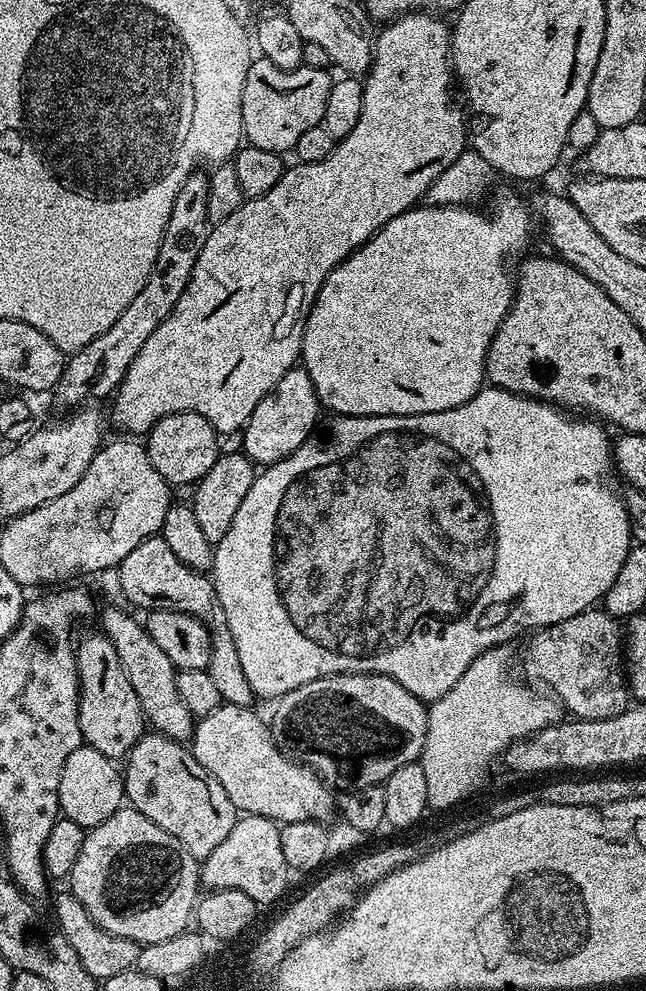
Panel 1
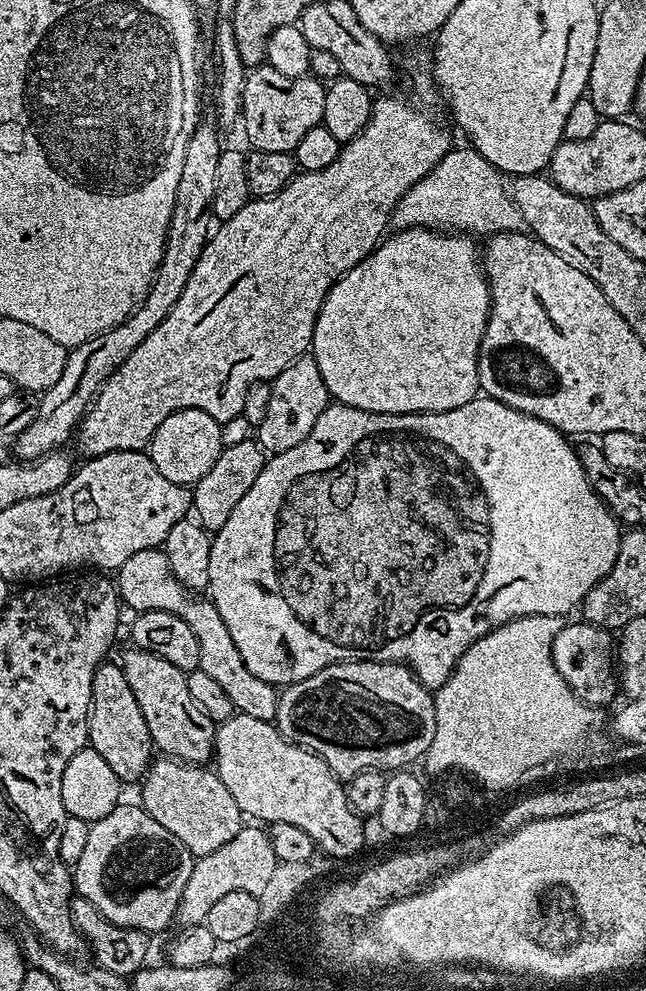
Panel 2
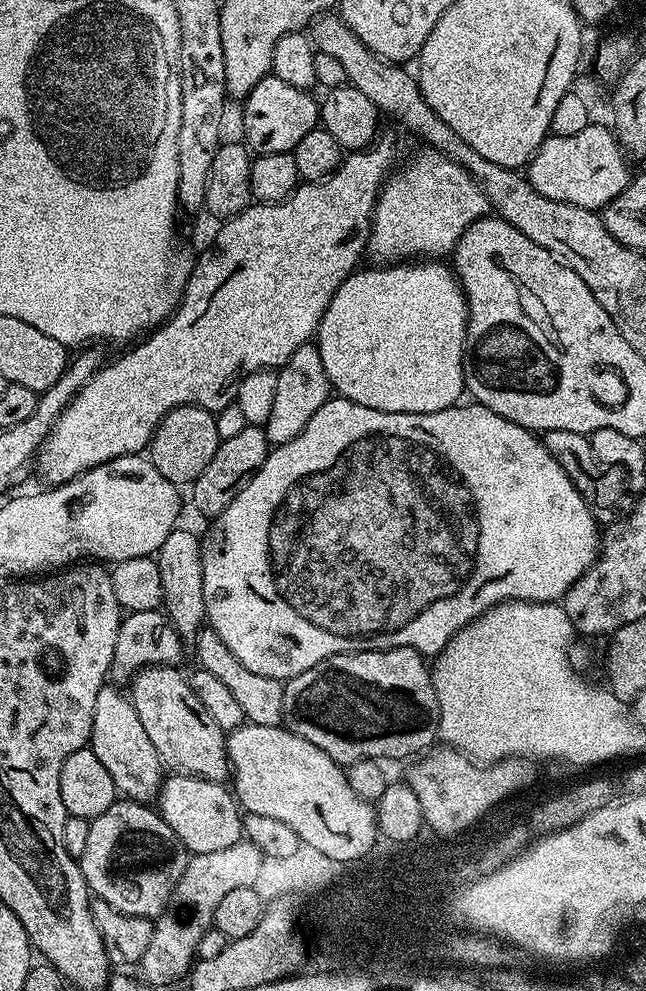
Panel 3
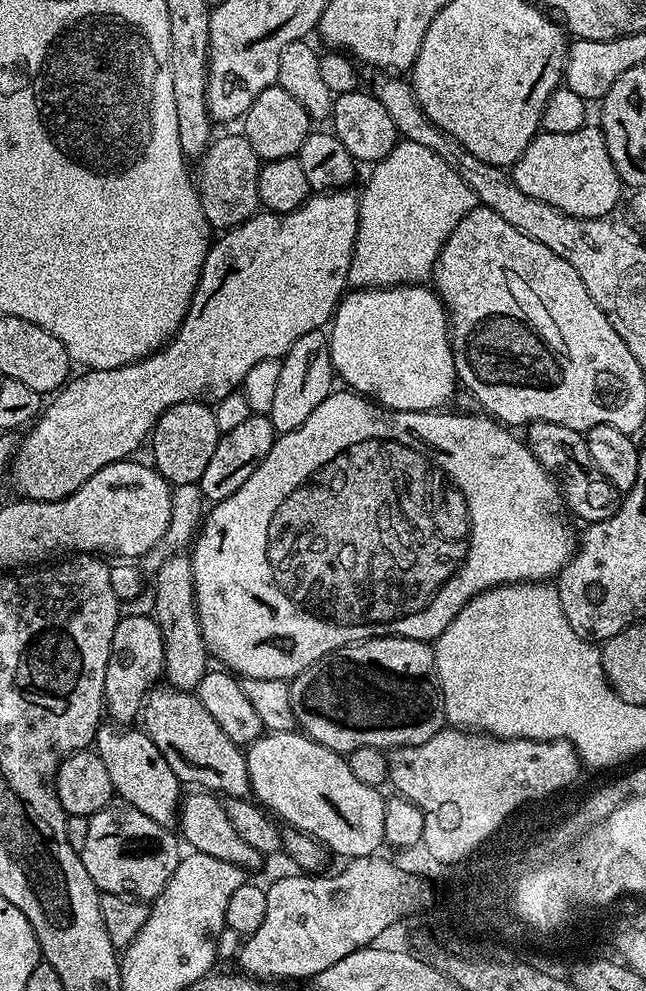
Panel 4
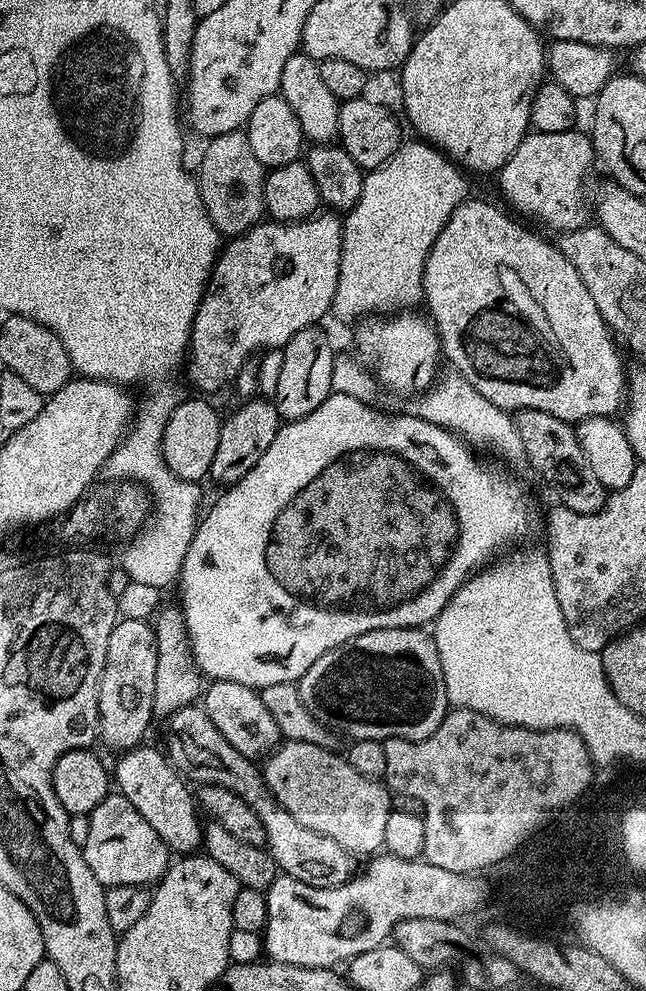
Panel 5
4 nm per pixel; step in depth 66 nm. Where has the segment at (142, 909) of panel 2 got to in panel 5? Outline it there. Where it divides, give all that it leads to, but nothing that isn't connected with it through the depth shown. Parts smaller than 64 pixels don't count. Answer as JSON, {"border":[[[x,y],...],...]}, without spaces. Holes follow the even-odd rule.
{"border":[[[109,794],[94,811],[89,812],[90,834],[82,845],[86,858],[86,866],[94,870],[94,878],[105,888],[114,886],[134,886],[143,884],[152,886],[159,881],[168,869],[170,853],[166,842],[154,834],[154,826],[130,806],[130,802],[122,795]]]}

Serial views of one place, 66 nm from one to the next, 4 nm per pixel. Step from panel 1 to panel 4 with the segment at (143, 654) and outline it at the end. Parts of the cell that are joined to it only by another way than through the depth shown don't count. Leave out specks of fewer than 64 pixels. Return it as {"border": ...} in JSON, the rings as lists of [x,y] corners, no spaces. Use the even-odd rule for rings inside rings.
{"border":[[[171,686],[153,687],[148,693],[142,709],[143,731],[162,750],[162,758],[170,762],[170,770],[185,785],[196,784],[197,789],[213,794],[225,792],[225,797],[247,797],[252,790],[248,773],[248,758],[241,745],[234,743],[214,722],[214,717],[202,706],[192,692],[177,692]]]}

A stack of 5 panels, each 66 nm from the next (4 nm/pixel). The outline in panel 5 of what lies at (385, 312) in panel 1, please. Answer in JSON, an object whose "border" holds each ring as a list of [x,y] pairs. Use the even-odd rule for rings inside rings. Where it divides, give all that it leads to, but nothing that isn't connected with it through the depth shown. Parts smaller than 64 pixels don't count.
{"border":[[[416,310],[397,311],[395,314],[369,315],[355,325],[356,352],[361,364],[392,392],[412,392],[419,394],[432,387],[437,379],[436,367],[442,364],[442,349],[440,338],[436,335],[436,325],[427,315],[419,316]]]}

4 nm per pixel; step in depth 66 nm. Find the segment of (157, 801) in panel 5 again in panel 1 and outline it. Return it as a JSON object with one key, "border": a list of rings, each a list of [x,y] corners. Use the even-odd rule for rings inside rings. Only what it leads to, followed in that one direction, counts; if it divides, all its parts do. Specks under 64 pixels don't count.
{"border":[[[103,634],[88,636],[79,641],[76,648],[76,669],[80,679],[80,701],[78,702],[78,722],[83,743],[89,748],[106,754],[106,758],[120,762],[132,751],[134,745],[145,735],[144,711],[118,662],[118,654],[112,641]]]}

